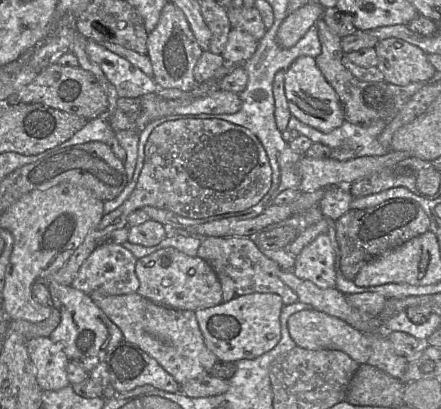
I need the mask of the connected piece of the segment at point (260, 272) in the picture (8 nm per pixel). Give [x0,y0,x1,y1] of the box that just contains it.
[197,237,298,305]

